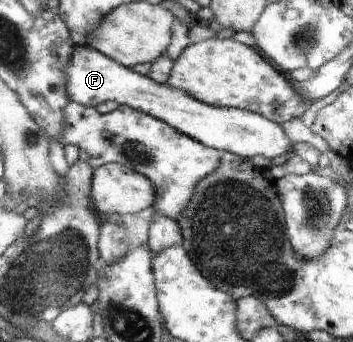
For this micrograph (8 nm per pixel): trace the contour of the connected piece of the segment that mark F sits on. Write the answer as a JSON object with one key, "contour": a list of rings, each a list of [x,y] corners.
{"contour":[[[87,46],[75,47],[73,60],[67,66],[66,72],[66,86],[71,101],[87,107],[95,107],[111,100],[119,105],[131,106],[134,110],[159,118],[195,141],[203,142],[203,145],[216,150],[231,152],[248,160],[263,156],[277,162],[285,157],[287,151],[293,150],[292,146],[295,144],[286,136],[281,124],[263,117],[260,113],[203,103],[182,89],[160,84]]]}

